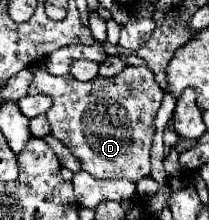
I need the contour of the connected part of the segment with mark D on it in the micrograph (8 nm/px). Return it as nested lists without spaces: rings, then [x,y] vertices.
[[[45,64],[31,66],[33,88],[27,90],[29,95],[47,94],[53,98],[53,108],[47,112],[53,136],[59,138],[81,162],[81,168],[97,180],[107,178],[127,178],[139,182],[149,176],[149,150],[155,134],[153,120],[163,100],[163,92],[153,80],[153,74],[147,66],[129,66],[127,72],[115,78],[95,78],[89,82],[79,82],[73,76],[51,76]]]

